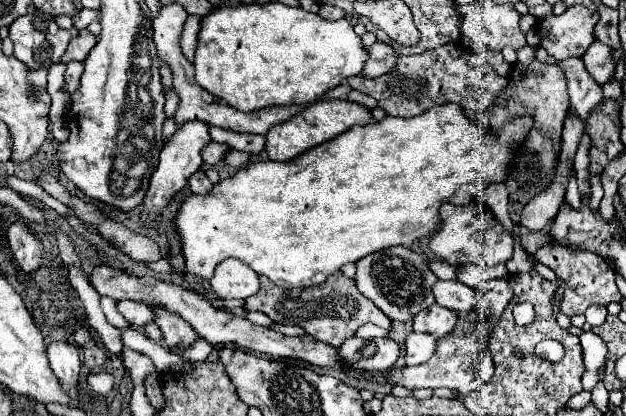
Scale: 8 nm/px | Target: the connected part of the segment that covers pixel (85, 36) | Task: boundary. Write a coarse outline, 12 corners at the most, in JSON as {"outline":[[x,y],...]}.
{"outline":[[88,29],[72,37],[62,63],[84,61],[94,45]]}

